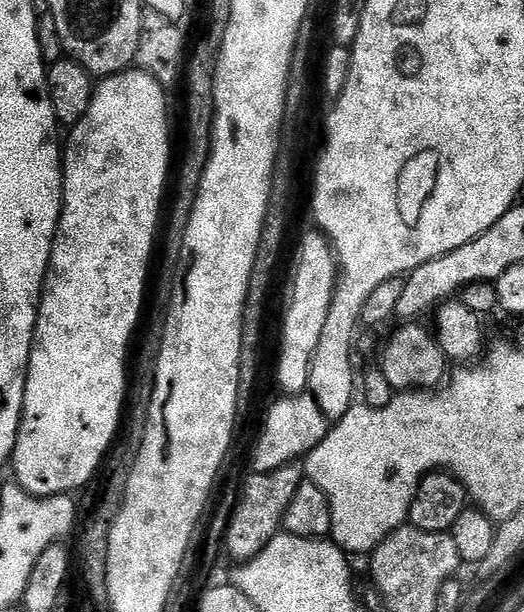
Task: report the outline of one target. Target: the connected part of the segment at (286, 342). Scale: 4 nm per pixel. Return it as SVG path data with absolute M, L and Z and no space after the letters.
M310 229L310 234L301 238L297 246L297 267L293 270L293 295L289 298L289 307L285 310L285 323L281 326L281 355L277 358L277 382L286 395L303 394L309 388L309 365L315 356L319 336L323 336L323 326L327 324L327 312L333 299L333 290L337 286L339 267L335 261L332 245L320 230Z

